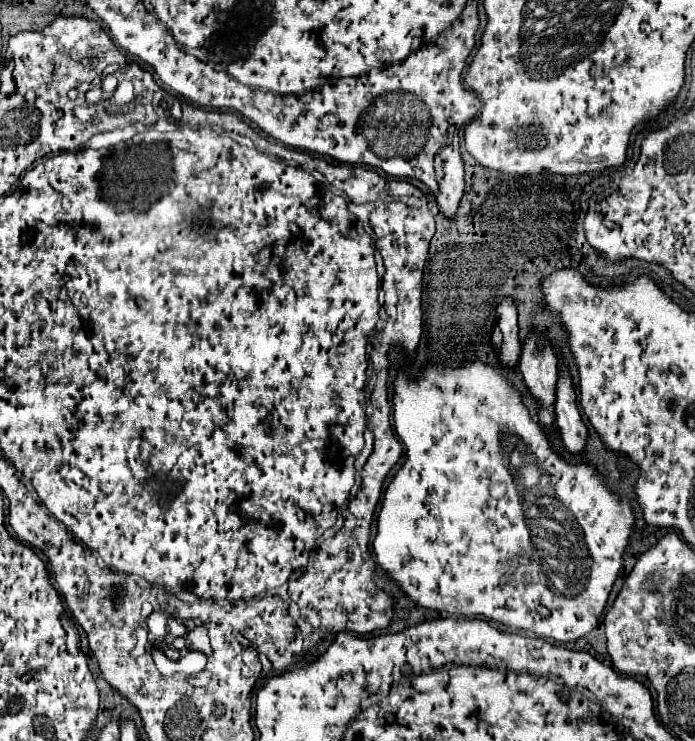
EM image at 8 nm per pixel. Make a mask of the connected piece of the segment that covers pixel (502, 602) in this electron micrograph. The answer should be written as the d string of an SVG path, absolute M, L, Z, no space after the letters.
M469 360L469 364L427 364L419 378L409 378L403 370L399 370L393 380L393 420L395 432L405 446L405 462L387 486L377 516L373 552L385 576L395 582L395 586L415 604L427 610L437 610L443 616L485 618L507 628L529 630L539 638L553 638L557 642L571 642L589 634L605 610L613 582L623 568L623 554L635 529L633 506L629 500L617 494L615 486L611 486L605 476L591 464L565 462L553 450L549 434L541 422L531 418L527 406L523 404L523 396L493 364L481 360Z

